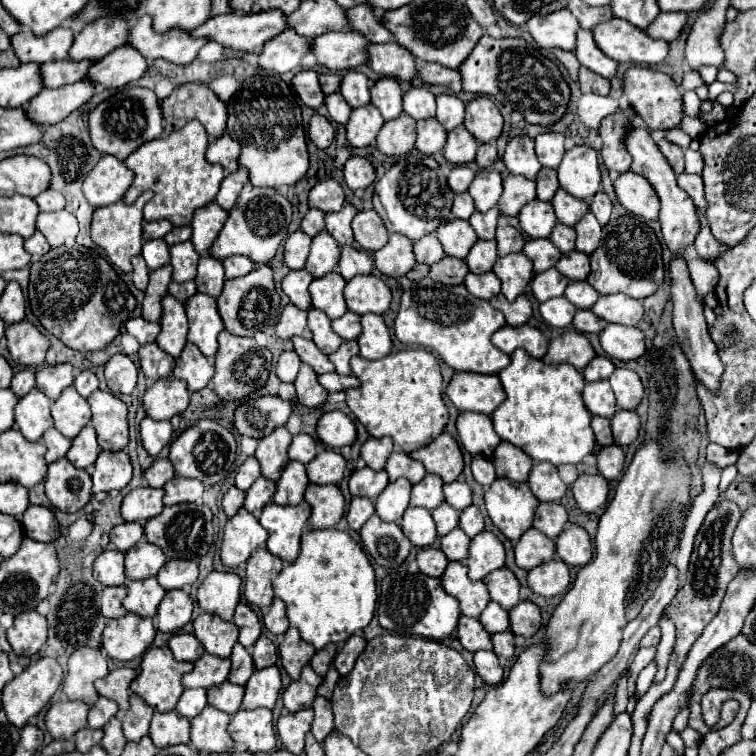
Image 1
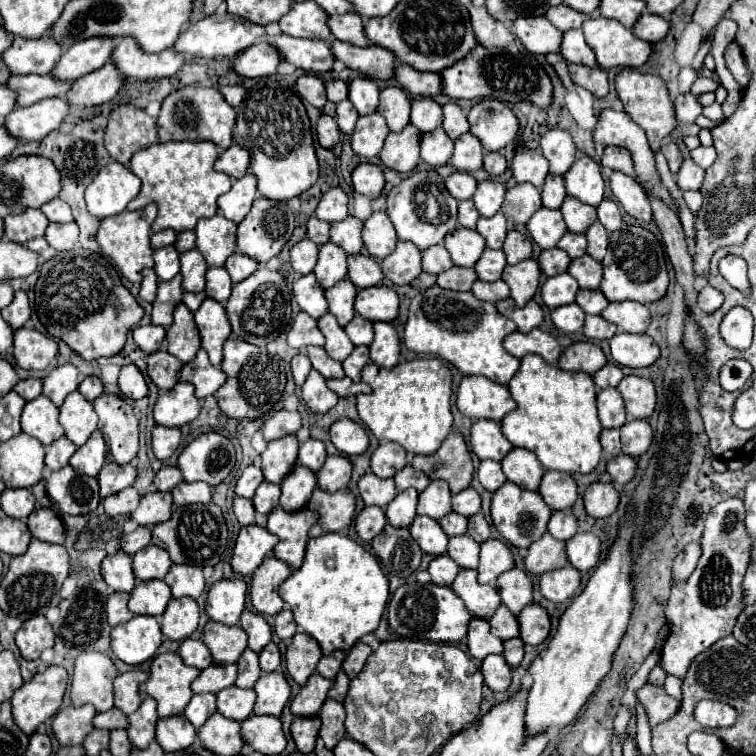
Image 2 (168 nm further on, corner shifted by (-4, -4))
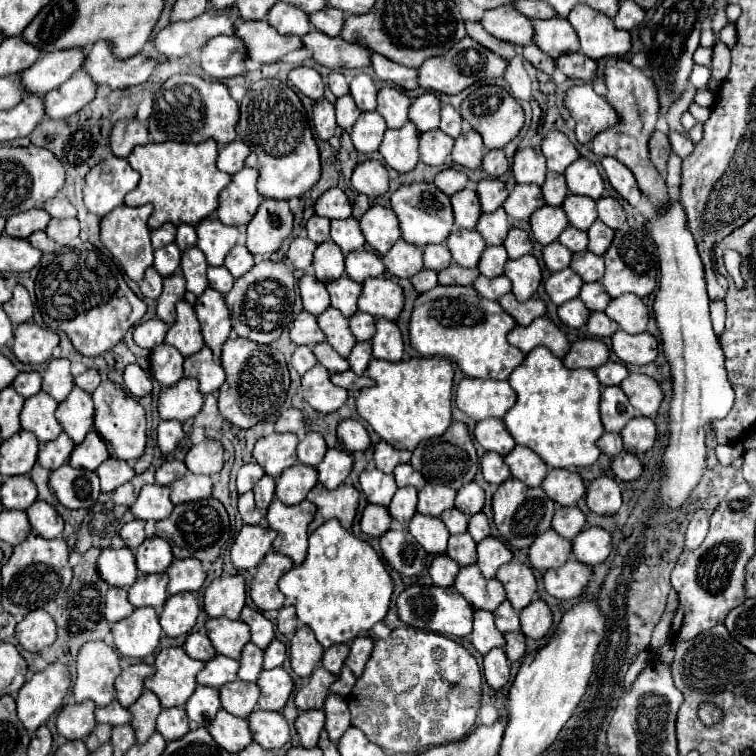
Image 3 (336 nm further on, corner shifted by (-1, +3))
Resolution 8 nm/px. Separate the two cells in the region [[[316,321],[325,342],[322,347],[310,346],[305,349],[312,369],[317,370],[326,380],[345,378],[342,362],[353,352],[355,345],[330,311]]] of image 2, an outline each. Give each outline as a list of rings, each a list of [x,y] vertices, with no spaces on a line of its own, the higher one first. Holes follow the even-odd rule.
[[[330,311],[323,314],[323,316],[316,321],[319,331],[323,333],[325,342],[322,347],[325,352],[327,352],[329,357],[333,358],[333,360],[343,362],[355,348],[355,345],[349,340],[344,327],[339,326],[335,315]]]
[[[310,346],[306,347],[305,351],[312,364],[312,369],[317,370],[326,380],[346,377],[342,362],[330,358],[323,347]]]

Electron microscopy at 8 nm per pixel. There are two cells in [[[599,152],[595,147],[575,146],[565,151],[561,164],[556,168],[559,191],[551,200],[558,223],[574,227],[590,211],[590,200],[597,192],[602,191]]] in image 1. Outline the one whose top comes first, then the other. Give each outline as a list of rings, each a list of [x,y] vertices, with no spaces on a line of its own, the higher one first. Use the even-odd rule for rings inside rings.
[[[575,146],[565,151],[561,164],[556,168],[562,190],[590,203],[602,191],[599,152],[595,147]]]
[[[559,187],[551,200],[558,223],[564,226],[574,227],[587,212],[590,211],[590,203],[578,199],[575,195],[567,193]]]

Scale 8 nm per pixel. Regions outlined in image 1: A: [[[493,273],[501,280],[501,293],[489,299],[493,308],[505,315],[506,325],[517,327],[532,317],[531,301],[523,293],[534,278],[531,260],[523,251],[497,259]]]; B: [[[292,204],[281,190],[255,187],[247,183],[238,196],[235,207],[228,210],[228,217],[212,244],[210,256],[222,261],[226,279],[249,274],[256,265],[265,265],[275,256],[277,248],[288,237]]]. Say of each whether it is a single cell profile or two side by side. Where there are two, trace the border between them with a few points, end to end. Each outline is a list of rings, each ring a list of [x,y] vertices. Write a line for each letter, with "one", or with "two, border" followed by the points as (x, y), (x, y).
A: two, border (501, 293), (509, 301), (513, 301), (521, 293), (523, 294)
B: two, border (222, 261), (228, 255), (239, 254), (246, 255), (255, 265)

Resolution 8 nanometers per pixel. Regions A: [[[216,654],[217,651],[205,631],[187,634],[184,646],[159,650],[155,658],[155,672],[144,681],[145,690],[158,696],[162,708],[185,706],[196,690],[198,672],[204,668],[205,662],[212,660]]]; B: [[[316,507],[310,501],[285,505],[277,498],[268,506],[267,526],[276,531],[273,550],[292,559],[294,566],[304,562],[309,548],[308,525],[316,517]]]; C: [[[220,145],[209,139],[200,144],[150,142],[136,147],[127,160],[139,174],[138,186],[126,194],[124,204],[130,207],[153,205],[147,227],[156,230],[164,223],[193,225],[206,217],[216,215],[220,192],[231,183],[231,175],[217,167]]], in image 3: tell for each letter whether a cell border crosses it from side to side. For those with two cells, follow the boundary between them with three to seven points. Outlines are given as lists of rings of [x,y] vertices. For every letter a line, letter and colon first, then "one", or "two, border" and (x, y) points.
A: two, border (183, 646), (183, 650), (191, 658), (204, 662)
B: one
C: one

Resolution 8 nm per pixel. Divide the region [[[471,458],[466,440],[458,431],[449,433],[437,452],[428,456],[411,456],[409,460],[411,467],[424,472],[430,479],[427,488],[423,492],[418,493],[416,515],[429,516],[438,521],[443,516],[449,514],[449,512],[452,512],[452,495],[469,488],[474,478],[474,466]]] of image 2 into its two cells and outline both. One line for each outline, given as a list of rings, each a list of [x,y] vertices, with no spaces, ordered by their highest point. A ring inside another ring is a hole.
[[[458,431],[447,435],[437,452],[428,456],[411,456],[409,464],[424,472],[430,481],[445,480],[452,495],[469,488],[474,478],[474,466],[464,436]]]
[[[445,480],[430,481],[423,492],[418,493],[416,515],[440,520],[452,512],[452,493]]]

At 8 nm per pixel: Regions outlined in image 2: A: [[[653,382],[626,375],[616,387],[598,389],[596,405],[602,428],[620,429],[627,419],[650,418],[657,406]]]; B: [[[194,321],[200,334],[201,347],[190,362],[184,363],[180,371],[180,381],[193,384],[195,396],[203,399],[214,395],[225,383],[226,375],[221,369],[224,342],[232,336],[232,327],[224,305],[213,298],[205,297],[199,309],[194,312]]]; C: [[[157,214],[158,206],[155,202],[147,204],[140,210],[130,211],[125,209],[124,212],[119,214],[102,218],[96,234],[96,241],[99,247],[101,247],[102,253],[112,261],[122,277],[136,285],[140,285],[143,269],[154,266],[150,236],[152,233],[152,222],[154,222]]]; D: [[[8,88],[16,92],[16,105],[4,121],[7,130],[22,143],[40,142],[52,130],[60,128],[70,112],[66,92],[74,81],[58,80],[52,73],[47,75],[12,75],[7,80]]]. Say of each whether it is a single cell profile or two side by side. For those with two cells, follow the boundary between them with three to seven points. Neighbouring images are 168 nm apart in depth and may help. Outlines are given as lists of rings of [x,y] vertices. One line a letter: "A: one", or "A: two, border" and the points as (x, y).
A: two, border (616, 387), (622, 397), (627, 418)
B: two, border (200, 348), (206, 352), (208, 359), (215, 366), (220, 367)
C: one
D: two, border (65, 97), (47, 97), (30, 105), (17, 106)

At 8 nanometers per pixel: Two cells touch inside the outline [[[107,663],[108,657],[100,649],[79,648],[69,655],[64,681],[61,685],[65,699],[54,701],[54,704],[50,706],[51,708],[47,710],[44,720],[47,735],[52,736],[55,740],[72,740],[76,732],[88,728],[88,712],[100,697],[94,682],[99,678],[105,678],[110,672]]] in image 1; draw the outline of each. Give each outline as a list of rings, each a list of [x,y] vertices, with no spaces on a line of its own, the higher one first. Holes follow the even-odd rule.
[[[86,647],[72,652],[61,685],[64,698],[81,701],[93,707],[100,697],[94,682],[99,678],[105,678],[110,672],[107,663],[108,657],[100,649]]]
[[[64,699],[54,701],[45,714],[47,735],[55,740],[72,740],[75,733],[88,728],[89,705]]]

